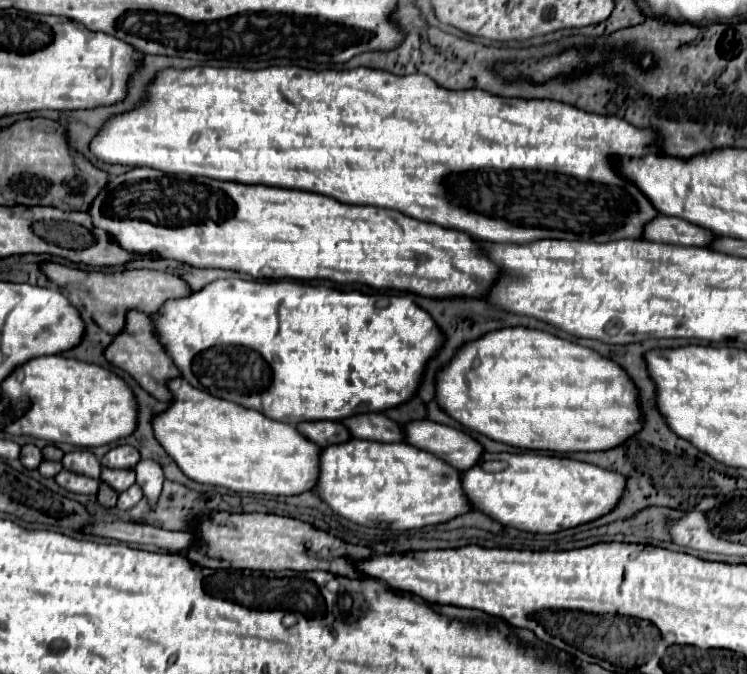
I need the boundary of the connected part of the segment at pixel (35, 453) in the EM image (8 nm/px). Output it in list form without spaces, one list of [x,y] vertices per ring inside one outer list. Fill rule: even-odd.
[[[24,444],[24,446],[22,446],[22,452],[20,452],[20,462],[22,462],[26,468],[30,468],[30,470],[38,468],[40,462],[42,462],[42,452],[40,452],[40,448],[34,446],[34,444]]]

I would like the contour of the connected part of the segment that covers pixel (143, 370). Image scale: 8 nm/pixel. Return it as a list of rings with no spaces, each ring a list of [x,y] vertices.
[[[136,310],[128,312],[124,332],[116,336],[116,340],[106,348],[104,354],[114,366],[132,374],[136,378],[136,382],[146,392],[150,392],[154,398],[158,398],[162,402],[172,402],[172,392],[168,390],[168,378],[178,378],[180,370],[176,370],[176,364],[172,362],[172,358],[168,358],[168,352],[160,344],[154,324],[152,324],[152,318],[148,314],[136,312]]]

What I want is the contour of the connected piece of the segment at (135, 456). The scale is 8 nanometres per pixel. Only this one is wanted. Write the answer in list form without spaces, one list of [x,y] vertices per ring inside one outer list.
[[[116,446],[112,448],[104,458],[102,458],[102,466],[106,468],[134,468],[140,460],[140,454],[134,446]]]

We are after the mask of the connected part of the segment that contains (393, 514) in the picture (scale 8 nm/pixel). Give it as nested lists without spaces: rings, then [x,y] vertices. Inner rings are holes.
[[[352,438],[350,442],[324,448],[320,454],[320,478],[316,492],[336,514],[364,526],[410,530],[444,524],[470,512],[468,502],[464,502],[464,490],[460,486],[460,470],[448,466],[446,462],[440,462],[440,458],[436,458],[434,454],[428,454],[416,446],[408,446],[406,442],[382,444]]]

